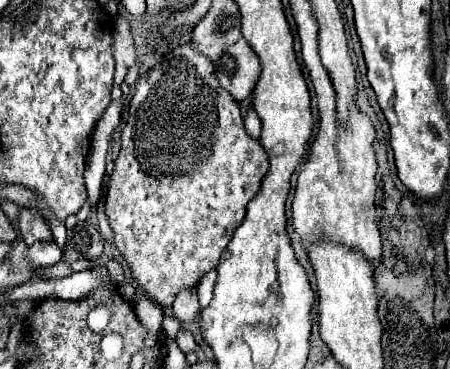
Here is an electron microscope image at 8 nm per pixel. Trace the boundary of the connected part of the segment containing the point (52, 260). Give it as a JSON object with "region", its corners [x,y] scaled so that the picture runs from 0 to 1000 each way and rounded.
{"region":[[[118,656],[118,661],[73,661],[64,678],[60,678],[60,705],[64,715],[87,732],[96,721],[109,721],[109,715],[127,715],[136,705],[136,678],[131,667]]]}

